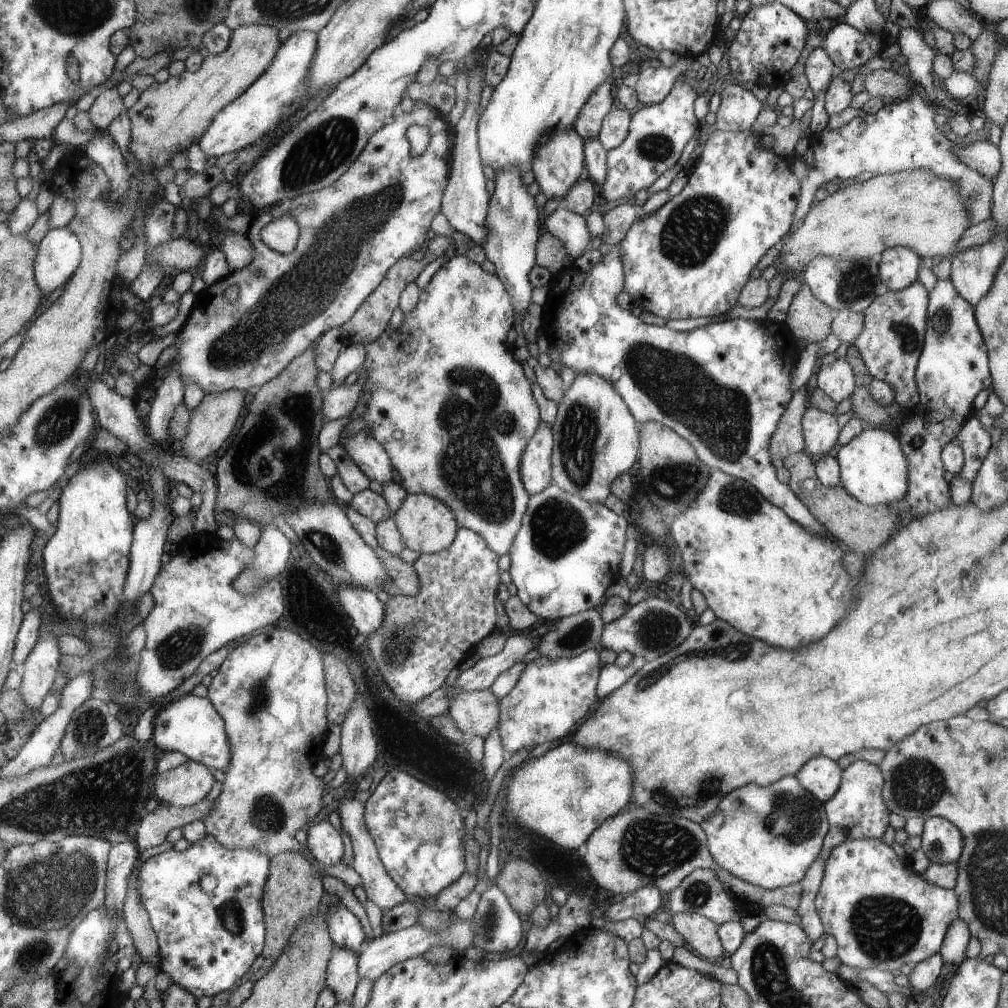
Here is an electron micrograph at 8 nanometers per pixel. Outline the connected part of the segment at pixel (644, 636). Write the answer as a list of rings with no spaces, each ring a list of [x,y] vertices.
[[[659,596],[649,597],[632,605],[620,618],[605,623],[601,634],[601,648],[612,649],[617,653],[628,650],[633,655],[651,661],[682,644],[691,632],[692,626],[686,618],[686,612]]]

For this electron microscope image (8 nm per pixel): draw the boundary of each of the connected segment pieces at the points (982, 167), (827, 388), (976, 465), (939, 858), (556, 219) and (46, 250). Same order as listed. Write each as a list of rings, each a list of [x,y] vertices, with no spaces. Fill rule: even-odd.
[[[988,140],[970,142],[967,146],[952,143],[951,150],[962,164],[976,169],[980,174],[992,177],[993,180],[1000,172],[1000,149]]]
[[[844,358],[822,365],[817,373],[817,387],[823,390],[836,404],[851,398],[856,390],[856,371]]]
[[[972,416],[962,425],[957,438],[965,454],[965,464],[959,472],[960,478],[973,482],[989,454],[992,440],[978,418]]]
[[[942,817],[925,819],[921,838],[921,848],[931,862],[956,863],[966,846],[961,830]]]
[[[562,205],[546,216],[543,225],[564,243],[570,262],[585,252],[584,249],[592,238],[585,216],[569,211]]]
[[[68,226],[52,228],[39,244],[37,279],[46,296],[67,286],[84,260],[81,238]]]

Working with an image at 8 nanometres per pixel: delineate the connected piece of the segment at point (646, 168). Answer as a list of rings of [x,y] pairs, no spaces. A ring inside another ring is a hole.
[[[681,75],[662,102],[644,105],[634,112],[624,142],[607,151],[607,173],[599,192],[607,202],[647,189],[658,176],[662,176],[662,172],[678,162],[684,146],[698,130],[699,118],[694,116],[694,102],[697,102],[698,95],[697,90]]]

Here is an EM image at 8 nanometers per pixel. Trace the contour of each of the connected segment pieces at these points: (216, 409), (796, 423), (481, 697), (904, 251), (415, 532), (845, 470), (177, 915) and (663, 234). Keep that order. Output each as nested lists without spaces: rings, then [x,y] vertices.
[[[238,389],[225,390],[219,393],[205,393],[201,403],[191,412],[188,434],[183,438],[183,449],[188,457],[199,462],[208,458],[226,442],[226,438],[232,434],[236,420],[244,408],[244,392]]]
[[[808,387],[794,392],[793,400],[784,410],[778,430],[770,438],[770,454],[776,458],[786,458],[805,450],[802,417],[809,405]]]
[[[450,689],[451,705],[448,714],[456,726],[467,736],[480,736],[485,740],[500,722],[500,699],[490,689],[463,691]]]
[[[906,246],[885,250],[878,258],[881,281],[890,291],[899,291],[912,285],[920,272],[920,255]]]
[[[410,493],[402,501],[401,507],[393,514],[392,519],[400,531],[405,546],[414,552],[426,554],[444,550],[452,545],[460,528],[456,515],[446,503],[424,493]]]
[[[868,426],[833,453],[841,465],[842,486],[860,502],[867,505],[892,504],[901,501],[908,493],[909,460],[896,434],[883,428]]]
[[[207,834],[203,839],[190,843],[186,850],[177,851],[174,847],[171,847],[169,850],[164,850],[164,852],[152,856],[142,866],[138,867],[141,901],[144,903],[146,910],[149,911],[153,929],[156,931],[157,939],[160,942],[161,964],[158,966],[158,970],[166,972],[173,983],[193,994],[197,1000],[228,991],[228,988],[236,980],[240,980],[244,976],[244,972],[252,966],[252,962],[260,956],[260,952],[264,952],[265,937],[268,936],[268,927],[265,925],[264,892],[266,881],[269,878],[271,862],[272,859],[268,855],[263,855],[252,849],[230,849],[219,843],[216,836]]]
[[[716,129],[712,138],[705,142],[704,151],[701,158],[691,169],[689,180],[681,192],[673,198],[668,199],[657,211],[651,212],[648,216],[644,215],[639,221],[629,228],[629,232],[621,240],[621,250],[624,252],[625,264],[625,288],[624,291],[640,304],[642,310],[647,310],[656,316],[662,316],[669,320],[679,318],[700,318],[700,316],[716,317],[725,314],[739,300],[744,284],[750,280],[752,268],[758,264],[758,260],[764,256],[766,250],[776,246],[781,238],[790,231],[792,226],[792,216],[796,210],[796,202],[800,196],[800,180],[792,174],[788,162],[784,157],[776,156],[776,153],[760,144],[760,136],[750,131],[727,131]]]

